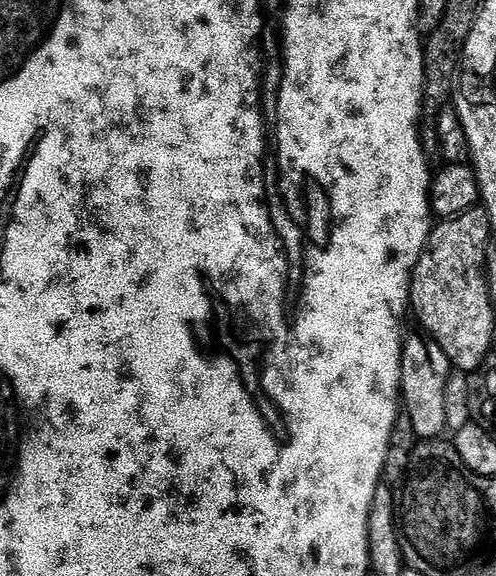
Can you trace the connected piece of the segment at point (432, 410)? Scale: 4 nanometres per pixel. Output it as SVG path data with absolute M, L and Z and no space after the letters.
M418 333L412 334L411 337L409 334L402 343L400 401L404 406L404 415L412 423L415 438L432 441L441 438L448 429L445 417L445 387L452 366L444 351L429 335Z

